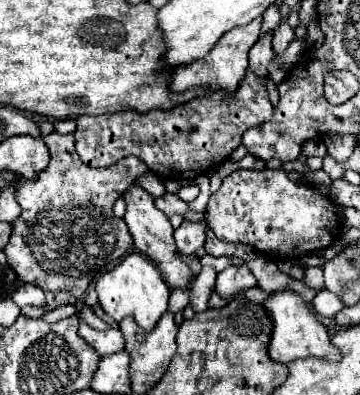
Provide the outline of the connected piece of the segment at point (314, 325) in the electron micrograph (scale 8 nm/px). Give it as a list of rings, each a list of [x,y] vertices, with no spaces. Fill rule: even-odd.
[[[277,292],[267,298],[263,304],[273,318],[273,334],[269,344],[269,356],[279,364],[289,364],[293,360],[301,358],[321,358],[329,362],[339,360],[339,350],[329,342],[327,328],[315,318],[315,312],[303,302],[303,298],[297,292]]]

